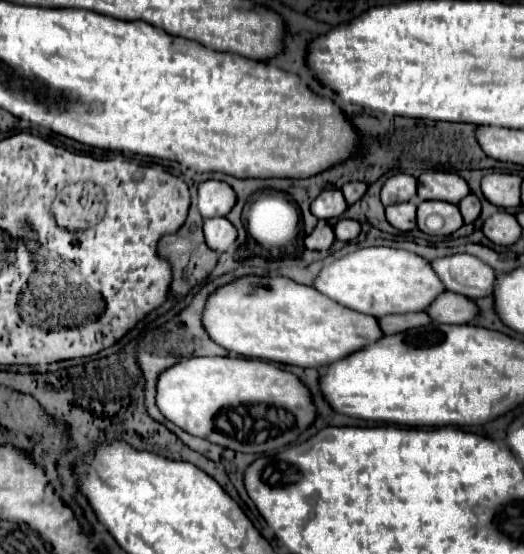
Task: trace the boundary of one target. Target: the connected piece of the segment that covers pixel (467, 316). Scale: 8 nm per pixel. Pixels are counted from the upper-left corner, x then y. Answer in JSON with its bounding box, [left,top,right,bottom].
[427,292,479,324]

